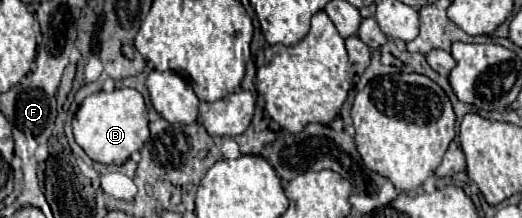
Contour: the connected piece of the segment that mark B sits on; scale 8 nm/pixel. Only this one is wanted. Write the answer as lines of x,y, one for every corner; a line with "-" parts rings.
118,88
112,92
96,92
86,96
72,120
72,130
76,144
94,162
122,166
132,152
140,150
150,138
142,94
134,88

